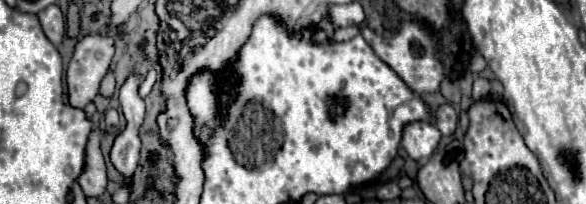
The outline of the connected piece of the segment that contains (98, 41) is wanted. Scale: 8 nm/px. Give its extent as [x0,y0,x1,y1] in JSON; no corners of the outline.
[67,36,113,108]

